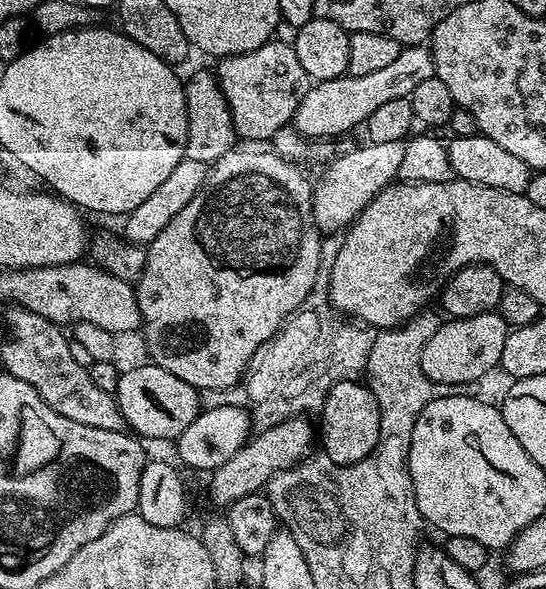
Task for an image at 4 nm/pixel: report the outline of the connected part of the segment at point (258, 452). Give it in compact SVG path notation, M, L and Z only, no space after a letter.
M305 415L294 416L288 421L280 422L279 425L271 429L264 429L257 434L251 435L246 441L246 445L224 466L215 468L210 480L210 500L214 504L228 506L240 498L252 494L253 492L262 492L266 483L278 472L288 470L296 466L301 460L311 455L313 446L316 444L316 428L309 424Z

